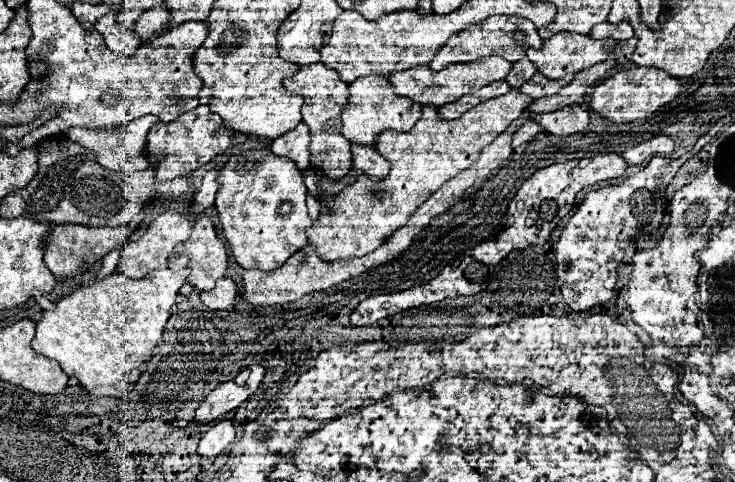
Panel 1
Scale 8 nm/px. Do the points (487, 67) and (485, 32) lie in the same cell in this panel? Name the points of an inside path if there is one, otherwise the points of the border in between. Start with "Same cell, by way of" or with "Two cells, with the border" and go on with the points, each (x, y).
Two cells, with the border (429, 65), (433, 72), (440, 72), (451, 64), (469, 63), (484, 57), (493, 56), (510, 60), (513, 63)

